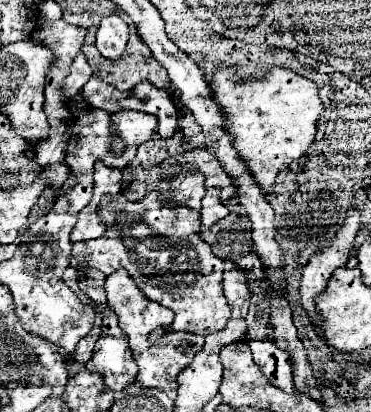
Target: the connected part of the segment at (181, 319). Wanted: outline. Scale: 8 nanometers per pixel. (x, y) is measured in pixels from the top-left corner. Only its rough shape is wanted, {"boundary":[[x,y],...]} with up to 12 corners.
{"boundary":[[104,198],[106,234],[70,264],[126,268],[166,330],[224,328],[224,262],[200,240],[198,212]]}

